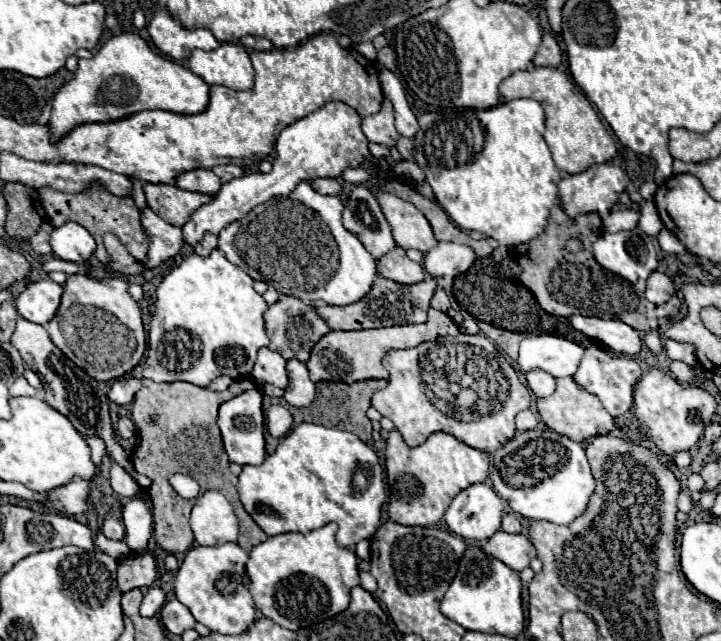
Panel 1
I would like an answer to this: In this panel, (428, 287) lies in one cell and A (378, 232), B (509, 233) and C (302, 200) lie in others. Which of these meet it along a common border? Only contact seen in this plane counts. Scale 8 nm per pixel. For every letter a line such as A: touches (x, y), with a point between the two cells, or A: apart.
A: apart
B: apart
C: touches (354, 301)

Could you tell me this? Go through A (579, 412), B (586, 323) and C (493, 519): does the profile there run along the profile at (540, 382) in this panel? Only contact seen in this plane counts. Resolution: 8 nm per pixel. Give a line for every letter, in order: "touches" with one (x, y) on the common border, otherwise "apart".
A: touches (552, 393)
B: apart
C: apart

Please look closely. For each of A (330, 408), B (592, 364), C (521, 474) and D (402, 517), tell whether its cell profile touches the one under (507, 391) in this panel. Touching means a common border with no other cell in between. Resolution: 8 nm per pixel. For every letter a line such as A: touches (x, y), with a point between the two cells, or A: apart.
A: touches (377, 390)
B: apart
C: touches (505, 442)
D: touches (448, 434)

